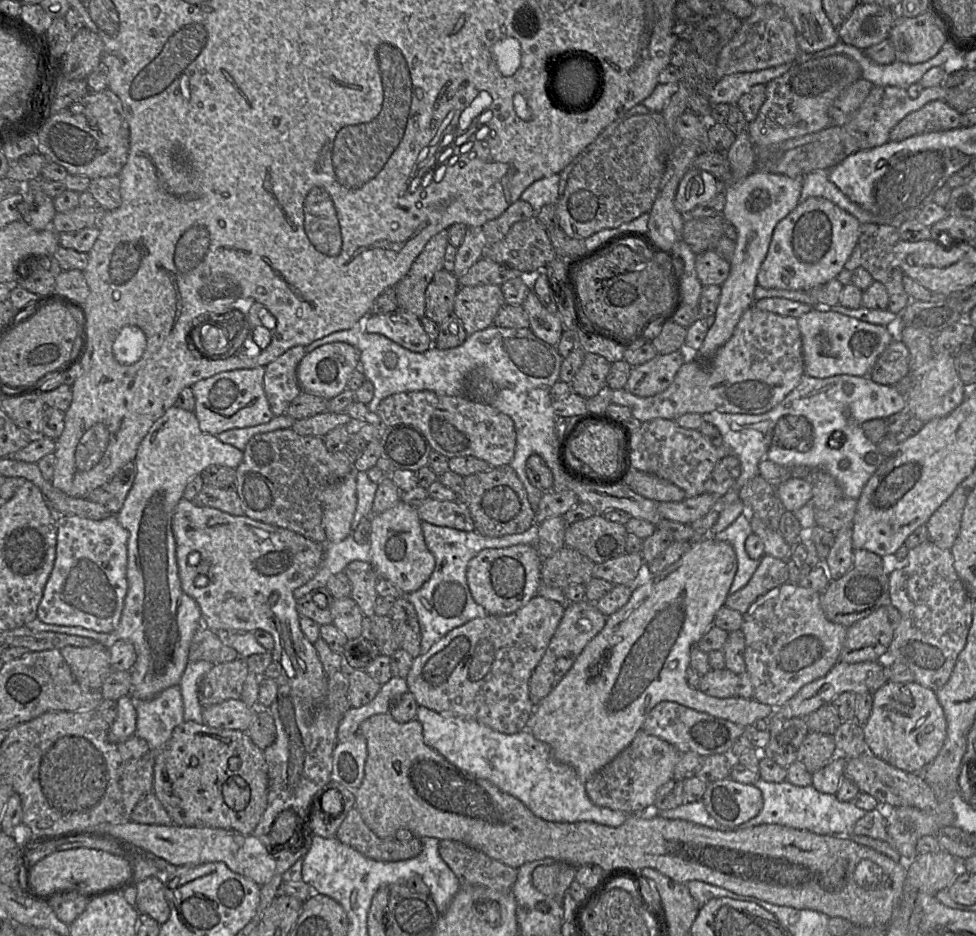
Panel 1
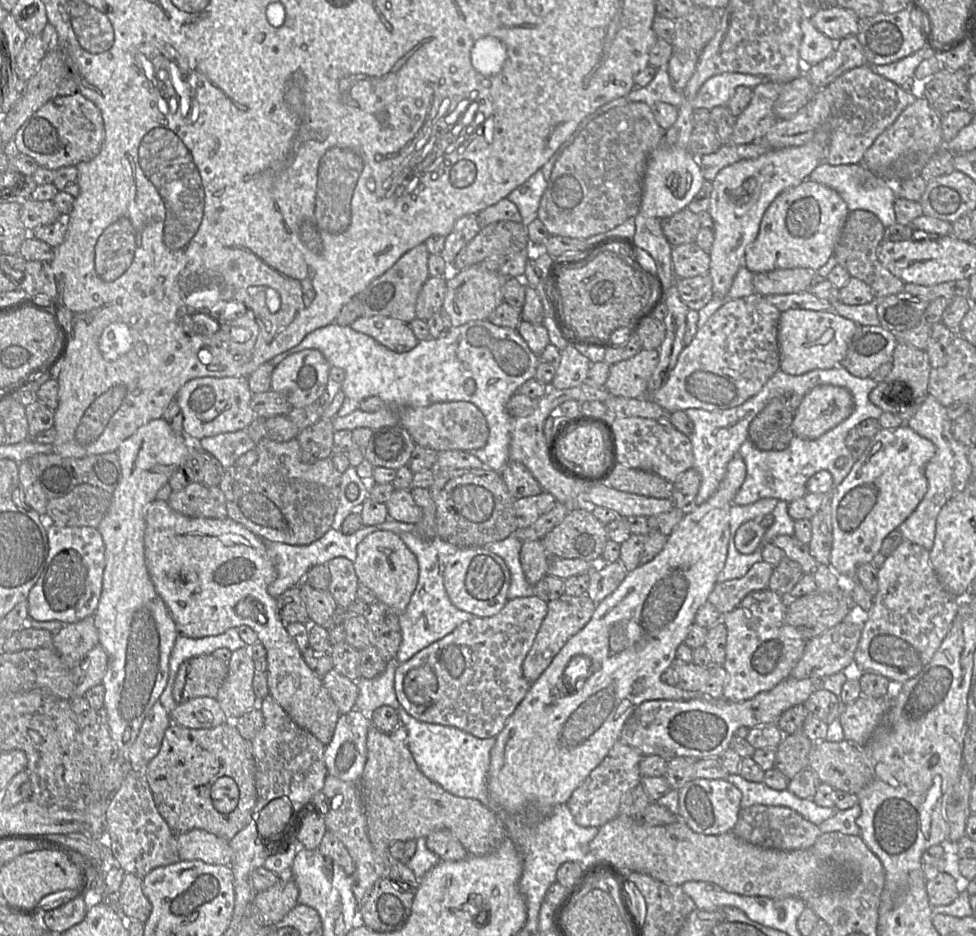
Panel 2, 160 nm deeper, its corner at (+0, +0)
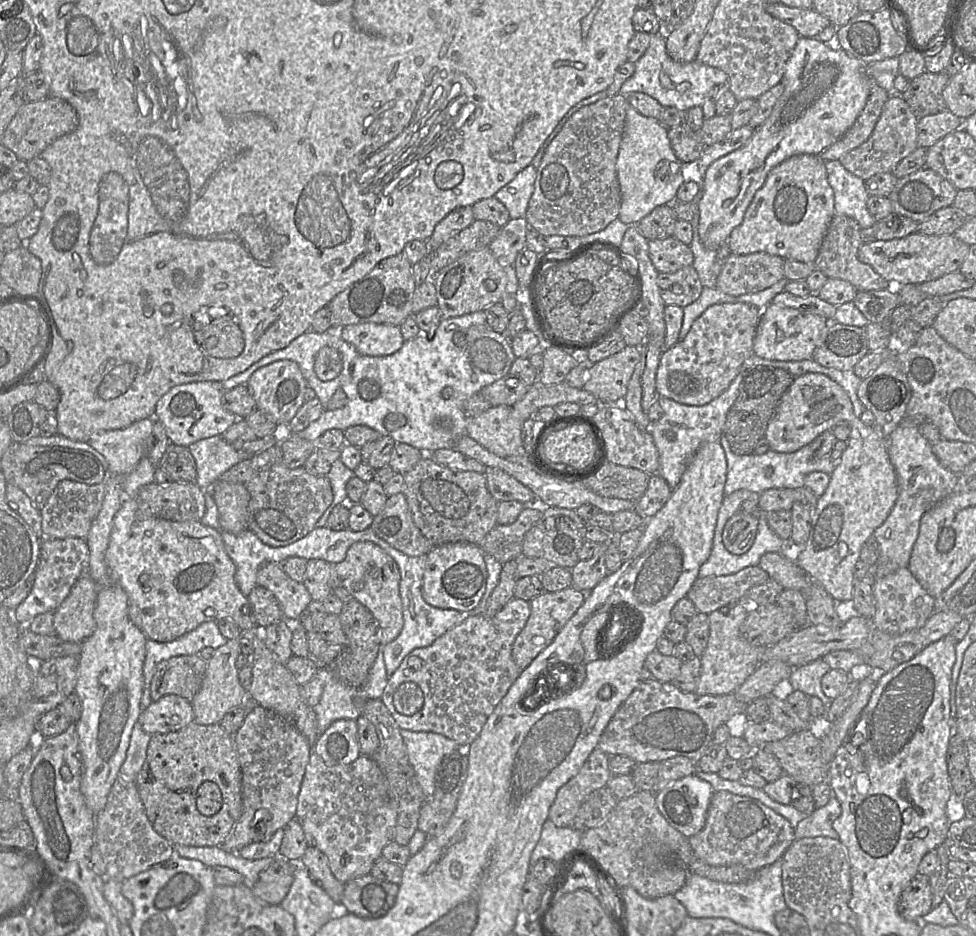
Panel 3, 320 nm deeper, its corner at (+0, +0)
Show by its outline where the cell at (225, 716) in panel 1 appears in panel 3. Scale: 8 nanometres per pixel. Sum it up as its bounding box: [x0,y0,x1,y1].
[137,694,193,735]

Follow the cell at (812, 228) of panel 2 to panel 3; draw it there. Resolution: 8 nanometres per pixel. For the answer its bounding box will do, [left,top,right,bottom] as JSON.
[727,155,834,264]

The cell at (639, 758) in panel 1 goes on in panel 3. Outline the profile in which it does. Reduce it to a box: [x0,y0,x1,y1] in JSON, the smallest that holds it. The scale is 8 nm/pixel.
[548,748,612,827]

